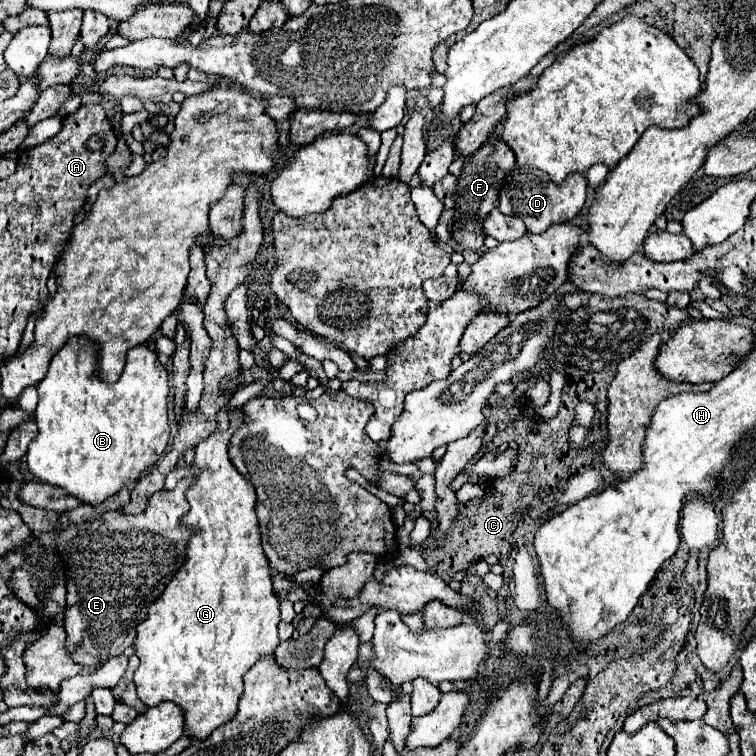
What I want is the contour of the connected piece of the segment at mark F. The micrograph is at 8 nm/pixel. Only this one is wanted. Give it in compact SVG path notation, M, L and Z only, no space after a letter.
M488 139L474 155L468 157L468 161L462 167L462 173L458 177L458 189L452 195L454 199L454 229L452 229L452 239L462 245L464 249L478 251L484 241L484 219L492 209L498 207L500 191L506 183L506 175L516 167L516 157L514 151L504 143L504 139Z

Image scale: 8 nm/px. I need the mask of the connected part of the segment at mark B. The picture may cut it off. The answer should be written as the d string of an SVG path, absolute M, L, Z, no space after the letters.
M74 335L52 357L46 377L38 383L36 425L38 437L30 443L26 453L28 469L40 481L62 487L66 493L82 499L84 503L98 505L122 487L140 479L140 475L158 463L168 445L168 371L160 363L156 351L140 345L138 351L128 351L124 371L116 383L104 383L98 375L98 347L96 341L84 335Z

